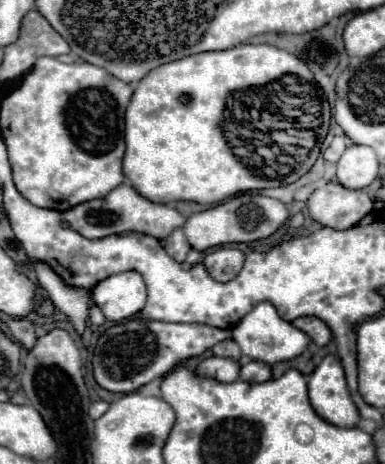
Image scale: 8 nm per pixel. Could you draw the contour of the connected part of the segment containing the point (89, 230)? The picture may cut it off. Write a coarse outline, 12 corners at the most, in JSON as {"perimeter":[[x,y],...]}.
{"perimeter":[[128,184],[62,212],[84,238],[166,240],[186,218]]}

